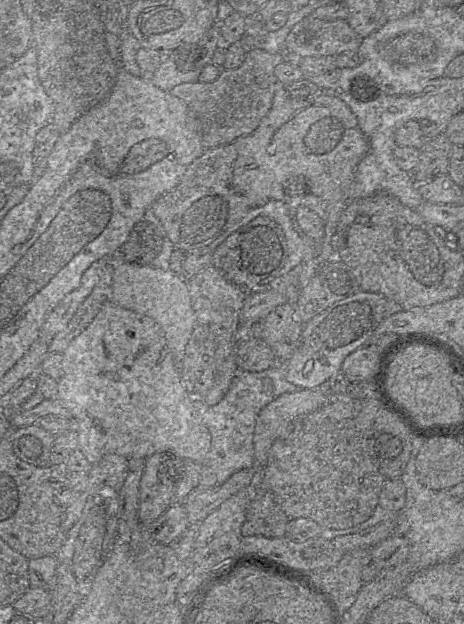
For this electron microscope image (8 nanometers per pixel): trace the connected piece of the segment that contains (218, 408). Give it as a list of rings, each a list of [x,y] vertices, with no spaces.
[[[278,360],[275,366],[261,372],[249,372],[237,368],[224,397],[213,406],[202,404],[203,423],[211,434],[211,448],[204,464],[214,469],[217,485],[222,485],[241,469],[254,470],[256,467],[253,436],[260,410],[281,394],[302,389],[286,379],[286,372],[287,361],[283,360]]]

